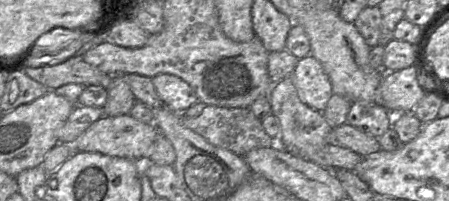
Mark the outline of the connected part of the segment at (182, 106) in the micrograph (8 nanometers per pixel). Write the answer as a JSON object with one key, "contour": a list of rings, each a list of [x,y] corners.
{"contour":[[[160,74],[151,80],[164,106],[174,113],[183,113],[199,102],[190,85],[177,76]]]}

